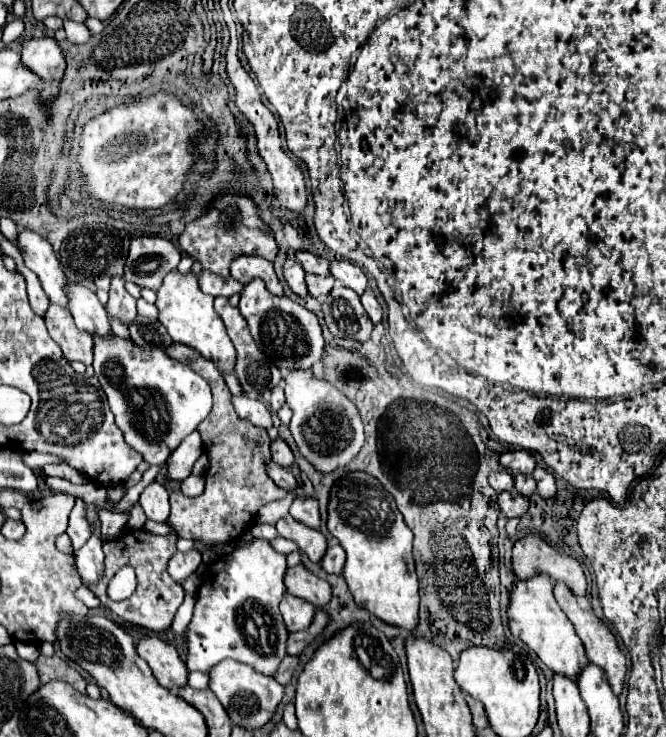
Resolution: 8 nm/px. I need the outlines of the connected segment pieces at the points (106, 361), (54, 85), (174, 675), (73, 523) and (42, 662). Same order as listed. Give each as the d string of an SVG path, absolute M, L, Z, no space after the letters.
M114 336L112 340L94 338L94 370L96 378L110 402L110 410L116 416L116 426L122 430L124 440L132 446L144 462L150 466L158 466L168 460L168 456L180 446L180 442L196 430L196 426L210 414L212 408L212 392L202 376L198 376L192 368L182 362L176 362L166 356L164 350L146 350L136 346L130 340L122 340Z
M30 38L22 46L22 62L34 74L42 76L44 86L40 92L42 102L50 102L58 94L58 84L64 74L66 62L62 50L54 38Z
M146 636L138 644L138 654L144 658L156 680L168 688L168 690L178 690L188 684L188 668L186 662L178 656L176 648L160 638Z
M76 498L74 508L70 512L70 526L66 534L70 536L74 550L82 548L82 544L86 544L86 540L90 538L90 526L84 514L84 502L80 498Z
M40 656L38 662L36 662L36 668L40 672L40 682L42 684L46 684L50 680L62 680L62 682L70 682L72 688L76 688L78 692L86 694L86 690L84 690L86 688L84 678L66 660L62 660L58 656L52 656L52 658Z

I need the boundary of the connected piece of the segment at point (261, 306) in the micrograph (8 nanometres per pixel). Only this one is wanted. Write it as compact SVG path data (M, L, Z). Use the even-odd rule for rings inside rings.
M252 280L244 286L238 308L250 326L254 342L262 348L262 352L266 352L266 356L270 356L270 360L274 360L274 364L278 364L278 370L310 370L322 360L324 338L318 318L298 302L288 296L278 298L266 290L262 280Z

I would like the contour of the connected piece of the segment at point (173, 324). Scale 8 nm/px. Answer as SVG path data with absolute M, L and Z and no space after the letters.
M174 270L164 278L164 284L160 286L160 290L156 294L158 294L156 306L160 310L158 318L166 326L172 340L186 344L190 348L196 348L206 360L212 360L216 364L220 374L234 372L234 356L236 356L234 346L226 334L226 328L224 328L220 316L212 308L214 298L204 294L198 288L198 278L192 272L184 276Z

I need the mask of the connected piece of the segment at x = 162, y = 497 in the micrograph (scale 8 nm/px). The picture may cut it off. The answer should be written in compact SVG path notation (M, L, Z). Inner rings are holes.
M156 482L146 486L144 492L140 494L140 506L144 508L148 520L166 522L166 518L170 514L170 504L168 504L166 488L162 484L156 484Z

